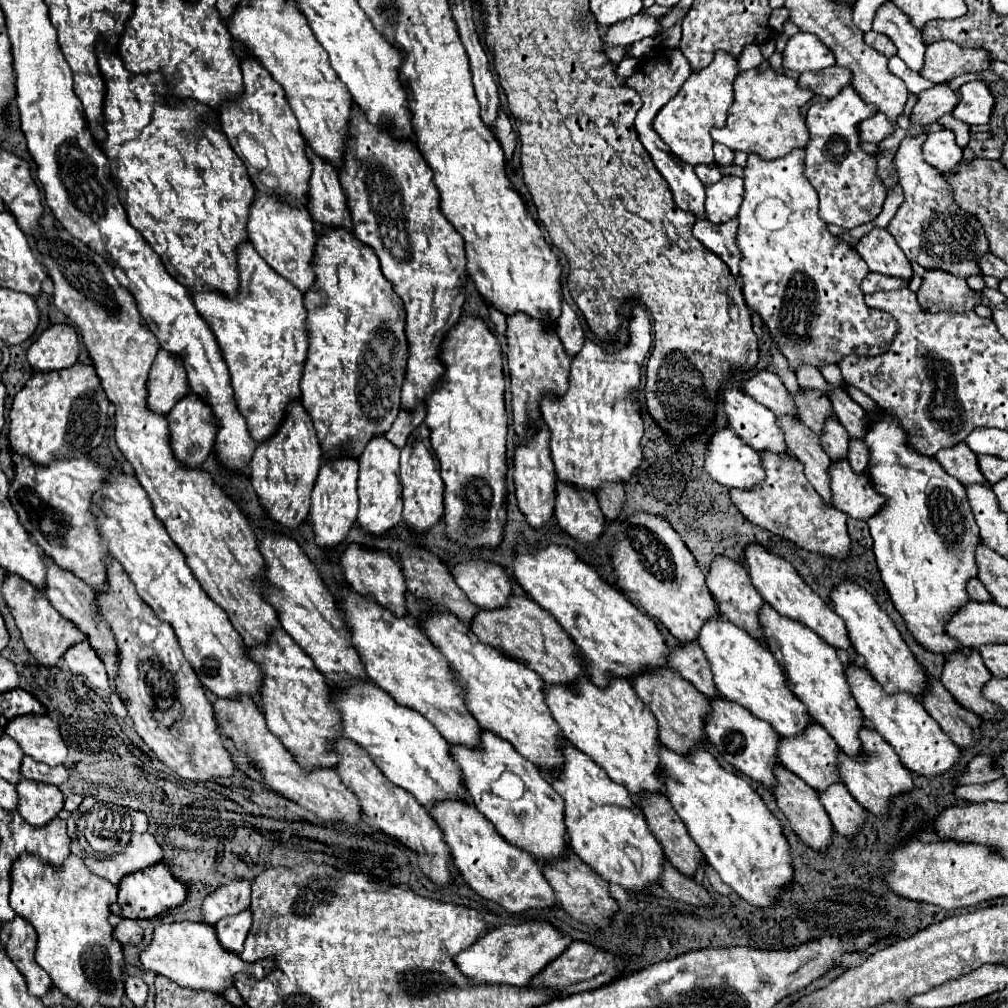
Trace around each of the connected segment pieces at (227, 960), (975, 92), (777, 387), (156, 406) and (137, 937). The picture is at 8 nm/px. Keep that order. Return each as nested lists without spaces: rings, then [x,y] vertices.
[[[171,922],[157,926],[153,932],[151,944],[139,956],[141,964],[155,974],[171,978],[175,984],[191,990],[207,990],[213,994],[223,994],[227,988],[233,988],[233,978],[239,972],[255,974],[255,978],[265,978],[273,972],[273,958],[261,962],[245,962],[237,954],[229,954],[219,942],[215,926],[205,926],[205,922]]]
[[[965,82],[959,88],[959,102],[951,116],[965,124],[987,124],[993,108],[993,96],[985,82]]]
[[[769,370],[755,372],[749,380],[741,382],[741,388],[751,398],[755,398],[757,402],[761,402],[769,410],[773,410],[777,416],[779,414],[797,414],[795,412],[795,404],[789,398],[787,388],[779,380],[779,376],[773,374],[773,372],[769,372]]]
[[[159,350],[149,374],[149,408],[169,414],[177,400],[191,392],[181,358],[167,350]]]
[[[123,920],[123,922],[115,928],[113,936],[115,936],[123,946],[127,946],[127,944],[139,946],[139,944],[143,942],[143,930],[141,930],[141,926],[137,924],[137,920]]]

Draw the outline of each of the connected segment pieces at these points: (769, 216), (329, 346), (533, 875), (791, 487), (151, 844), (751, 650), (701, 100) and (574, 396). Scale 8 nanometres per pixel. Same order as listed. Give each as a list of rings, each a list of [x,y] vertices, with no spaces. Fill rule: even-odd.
[[[805,148],[791,150],[787,156],[769,162],[749,154],[745,166],[745,196],[737,214],[743,296],[747,306],[759,312],[767,330],[775,336],[791,370],[803,362],[813,366],[819,366],[821,362],[839,362],[841,356],[851,352],[869,356],[883,354],[893,342],[897,330],[897,322],[887,312],[865,306],[859,284],[869,268],[853,246],[829,234],[827,224],[817,216],[817,204],[817,192],[805,178]],[[775,202],[781,206],[775,208]]]
[[[323,226],[317,234],[311,268],[315,272],[315,284],[303,296],[307,310],[305,326],[309,352],[301,378],[301,402],[315,424],[323,458],[329,460],[345,456],[343,452],[359,458],[365,444],[375,434],[385,434],[391,428],[401,408],[401,384],[405,380],[405,366],[409,358],[405,308],[391,282],[383,276],[373,248],[365,246],[349,234],[349,230],[333,230],[333,226]]]
[[[441,800],[429,806],[429,814],[441,828],[457,870],[477,894],[487,900],[499,902],[509,912],[545,908],[557,902],[551,886],[541,874],[537,860],[529,852],[501,838],[495,826],[473,804],[465,800]]]
[[[763,450],[759,456],[765,470],[765,484],[753,486],[753,490],[729,490],[737,510],[745,514],[749,522],[767,528],[769,532],[783,536],[809,552],[845,558],[851,542],[845,526],[847,514],[823,502],[823,498],[813,490],[813,484],[805,478],[803,466],[797,458],[793,458],[793,454]]]
[[[85,798],[67,820],[67,832],[71,836],[71,852],[83,858],[85,866],[91,872],[109,878],[115,886],[123,876],[163,860],[163,848],[149,832],[149,818],[141,810]]]
[[[717,614],[705,622],[705,626],[699,632],[697,642],[701,650],[705,652],[705,658],[711,666],[717,690],[725,698],[745,706],[747,710],[751,710],[751,714],[769,722],[777,730],[779,736],[795,736],[807,726],[809,722],[807,708],[787,688],[783,670],[779,668],[779,664],[775,662],[767,646],[761,646],[757,638],[743,632],[725,616]]]
[[[717,52],[713,62],[699,70],[699,72],[691,72],[691,76],[685,80],[685,84],[681,86],[681,90],[677,92],[677,96],[673,96],[659,112],[657,118],[653,120],[653,128],[657,130],[657,134],[663,138],[663,142],[671,148],[671,152],[677,158],[683,158],[687,164],[713,164],[713,140],[711,140],[711,126],[723,126],[725,118],[727,118],[727,110],[731,108],[733,102],[733,80],[739,74],[737,68],[737,60],[731,54],[725,52]]]
[[[641,304],[633,306],[629,314],[629,342],[621,346],[617,352],[609,352],[605,344],[585,338],[583,348],[571,360],[569,390],[561,396],[555,394],[543,396],[541,416],[551,428],[551,456],[553,456],[555,472],[561,480],[595,492],[603,482],[629,480],[633,470],[641,464],[639,440],[643,436],[643,416],[639,410],[639,382],[641,382],[643,356],[647,356],[653,342],[651,328],[653,324],[647,308]]]

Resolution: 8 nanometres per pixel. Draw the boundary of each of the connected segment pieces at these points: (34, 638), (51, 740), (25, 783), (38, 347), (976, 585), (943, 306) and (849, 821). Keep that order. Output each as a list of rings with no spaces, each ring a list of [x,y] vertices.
[[[9,574],[3,582],[3,598],[15,618],[17,628],[21,630],[21,638],[27,646],[27,650],[37,658],[39,664],[43,666],[55,666],[57,660],[65,654],[65,650],[75,644],[85,640],[85,634],[73,626],[67,618],[63,618],[47,600],[45,590],[37,590],[31,582],[25,582],[25,578]]]
[[[29,714],[13,718],[7,724],[5,732],[13,740],[17,740],[27,756],[41,760],[49,766],[59,766],[67,758],[67,746],[61,738],[59,724],[53,722],[49,716]]]
[[[21,778],[21,782],[17,784],[17,792],[19,792],[17,812],[31,826],[49,824],[63,810],[65,804],[65,796],[57,786]]]
[[[53,324],[31,344],[27,360],[43,372],[69,368],[77,362],[79,346],[79,334],[71,324]]]
[[[973,578],[973,580],[967,582],[967,594],[969,594],[971,600],[977,600],[977,602],[987,602],[987,600],[991,600],[991,594],[983,588],[983,584],[981,584],[977,578]]]
[[[925,270],[917,298],[921,308],[927,312],[941,310],[969,312],[979,304],[979,298],[975,298],[967,282],[945,270]]]
[[[835,782],[823,792],[819,792],[819,800],[829,814],[833,828],[843,836],[855,834],[865,822],[863,806],[849,794],[843,782]]]

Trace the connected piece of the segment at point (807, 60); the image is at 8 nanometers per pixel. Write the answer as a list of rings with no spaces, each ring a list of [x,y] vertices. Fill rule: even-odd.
[[[799,32],[789,38],[783,50],[783,68],[797,72],[817,72],[835,64],[835,58],[827,46],[823,46],[813,34]]]

